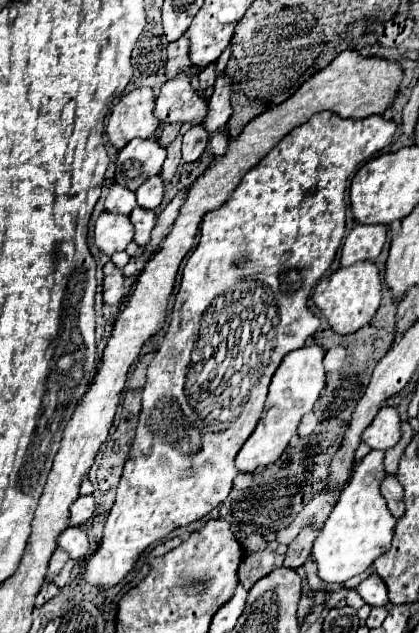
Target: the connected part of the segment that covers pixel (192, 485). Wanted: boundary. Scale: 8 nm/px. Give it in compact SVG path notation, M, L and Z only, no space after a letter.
M331 111L317 113L307 123L303 123L303 125L295 127L291 133L287 133L273 147L273 151L269 151L263 157L261 163L257 163L253 169L249 169L243 175L241 183L237 185L237 189L233 191L233 195L229 197L229 201L225 205L221 205L217 211L209 211L203 217L201 239L199 239L197 247L193 249L193 253L189 255L189 259L183 267L179 293L175 297L175 307L173 307L173 313L171 313L169 329L167 329L165 339L163 339L161 347L157 349L153 361L149 363L149 369L147 369L147 383L143 387L143 405L141 405L137 433L135 433L129 457L125 461L123 477L121 477L119 487L117 487L115 505L113 505L113 509L107 517L107 523L105 523L105 533L103 533L101 545L85 567L85 573L83 573L85 581L89 581L91 585L97 585L97 587L103 587L103 589L117 585L133 569L133 565L135 565L137 557L143 553L143 549L147 549L155 541L161 541L173 527L189 525L189 523L205 517L211 509L215 509L217 505L221 505L227 499L227 495L233 487L233 479L239 473L235 463L233 463L235 455L241 449L241 445L247 441L247 437L253 433L253 427L257 425L257 421L261 417L263 403L265 403L265 397L267 397L267 387L271 383L275 369L279 367L283 355L305 345L307 339L319 329L319 317L307 307L307 299L309 299L311 289L321 279L321 275L329 269L335 253L341 245L341 239L343 239L343 233L345 233L347 179L351 179L357 173L357 167L361 167L375 153L379 153L383 147L387 147L393 139L393 133L395 133L395 123L383 119L381 115L371 115L371 117L353 121L353 119L341 119L339 115L335 115Z

